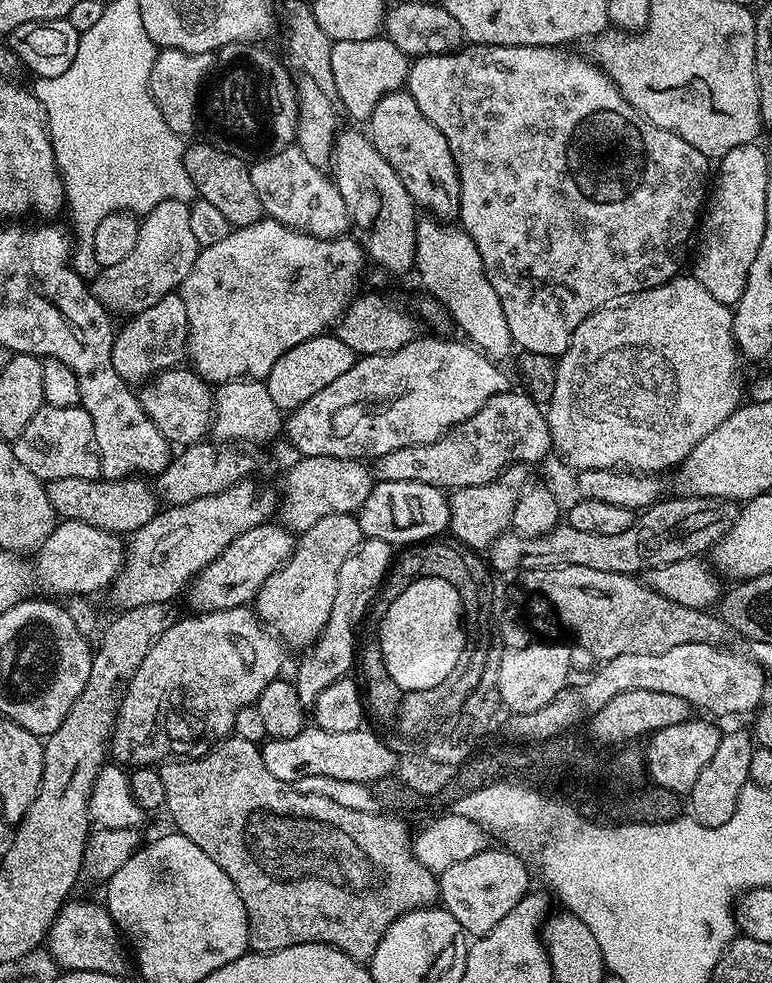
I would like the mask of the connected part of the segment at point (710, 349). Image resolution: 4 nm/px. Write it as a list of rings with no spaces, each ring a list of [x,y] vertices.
[[[677,274],[673,280],[667,280],[665,284],[659,284],[653,288],[647,288],[641,292],[635,292],[619,300],[613,300],[610,304],[603,304],[594,314],[590,314],[574,330],[570,338],[570,346],[556,360],[556,377],[554,378],[554,394],[546,405],[548,417],[548,429],[555,455],[560,455],[572,470],[585,468],[619,468],[645,474],[664,474],[664,471],[675,469],[688,457],[690,450],[706,438],[730,414],[734,414],[742,403],[742,384],[740,388],[740,364],[742,357],[739,348],[736,347],[734,330],[732,329],[733,309],[727,304],[718,302],[718,298],[710,295],[710,290],[698,282],[695,275]]]

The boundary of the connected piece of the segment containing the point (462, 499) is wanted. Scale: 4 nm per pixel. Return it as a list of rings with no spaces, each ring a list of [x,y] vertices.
[[[512,464],[496,480],[486,482],[482,486],[466,486],[465,488],[455,489],[448,496],[448,509],[450,510],[448,527],[451,535],[456,535],[461,540],[459,543],[465,549],[491,549],[492,543],[502,533],[512,528],[514,506],[518,502],[520,493],[524,491],[529,483],[528,472],[530,472],[529,465]]]

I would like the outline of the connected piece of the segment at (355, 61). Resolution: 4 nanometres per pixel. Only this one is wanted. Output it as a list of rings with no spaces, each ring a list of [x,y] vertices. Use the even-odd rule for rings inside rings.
[[[387,38],[362,42],[335,41],[330,54],[330,67],[334,70],[335,99],[339,107],[352,120],[367,122],[374,106],[386,94],[399,92],[408,82],[410,58]]]

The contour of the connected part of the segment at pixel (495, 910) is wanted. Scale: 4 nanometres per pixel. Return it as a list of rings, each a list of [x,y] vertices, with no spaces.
[[[489,846],[484,852],[474,854],[474,858],[454,862],[450,870],[439,873],[439,903],[447,912],[454,914],[454,918],[458,918],[465,932],[473,937],[484,936],[494,930],[494,926],[498,926],[498,922],[502,922],[502,918],[514,910],[514,906],[518,906],[523,896],[528,895],[529,865],[525,864],[514,853]]]

